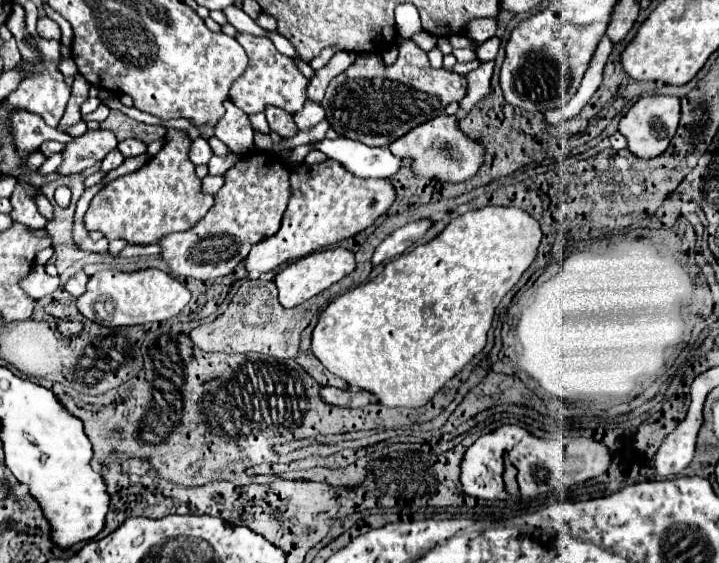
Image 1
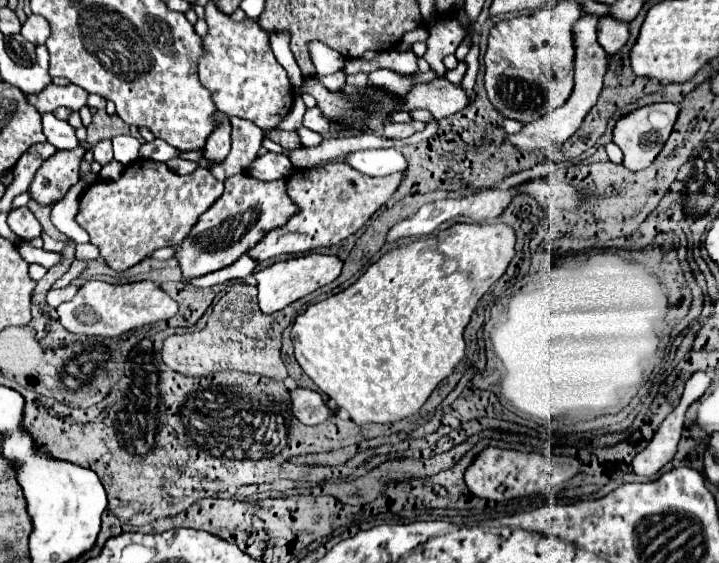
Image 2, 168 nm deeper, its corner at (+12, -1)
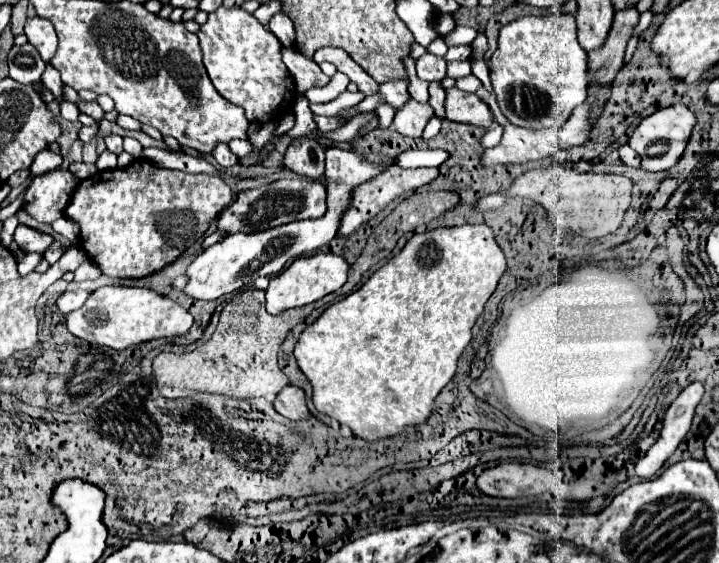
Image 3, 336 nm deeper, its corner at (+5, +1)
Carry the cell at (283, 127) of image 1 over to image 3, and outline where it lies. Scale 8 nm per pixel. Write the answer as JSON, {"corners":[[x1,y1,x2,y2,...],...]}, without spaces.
{"corners":[[295,138,285,152,285,168,299,176,319,178,325,168,325,148,309,138]]}

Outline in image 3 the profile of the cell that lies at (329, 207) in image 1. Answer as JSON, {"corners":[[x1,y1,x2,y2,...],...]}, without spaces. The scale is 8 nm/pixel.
{"corners":[[397,164,389,166,385,172,381,172,377,178,365,182,363,186,355,188,353,192,353,198,351,198,351,206,349,210,345,212,343,220,341,220,341,228,339,228,339,234,341,236,349,236,351,232,355,232,361,224,365,224,367,220,371,220,375,214,379,214,389,202,393,202,395,198,399,198,401,194,409,192,409,190,417,190,429,182,433,182,439,174,439,168,401,168]]}

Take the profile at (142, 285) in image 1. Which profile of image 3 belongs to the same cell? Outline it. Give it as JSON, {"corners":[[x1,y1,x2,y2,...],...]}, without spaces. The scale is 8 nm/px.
{"corners":[[105,286,95,290,87,298,83,308,67,314,65,318,71,334,89,344,107,346,113,350,135,348,143,342,157,338,185,336,193,326,193,316,171,298,161,296,147,288,127,288,127,286]]}

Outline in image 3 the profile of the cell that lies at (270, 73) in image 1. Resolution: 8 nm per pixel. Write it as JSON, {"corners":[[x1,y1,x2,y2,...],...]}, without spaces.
{"corners":[[217,8,199,28,197,38,215,90,225,100,241,106,249,122,275,122,295,106,297,90,291,74,287,74,287,66,279,58,281,42,253,14,243,8]]}

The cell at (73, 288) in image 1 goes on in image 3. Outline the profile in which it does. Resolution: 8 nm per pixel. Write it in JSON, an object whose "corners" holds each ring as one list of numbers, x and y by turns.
{"corners":[[83,288,71,290,71,292,61,294,61,298,57,300,57,308,59,308,63,314,69,314,69,312,81,308,87,298,89,298,89,292,87,292,87,290,83,290]]}

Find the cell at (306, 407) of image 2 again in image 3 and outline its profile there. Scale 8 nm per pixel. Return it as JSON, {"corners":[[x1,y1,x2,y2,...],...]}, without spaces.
{"corners":[[285,386,277,394,273,406,281,416,285,416,289,420,305,420,311,416,305,406,305,394,297,386]]}

